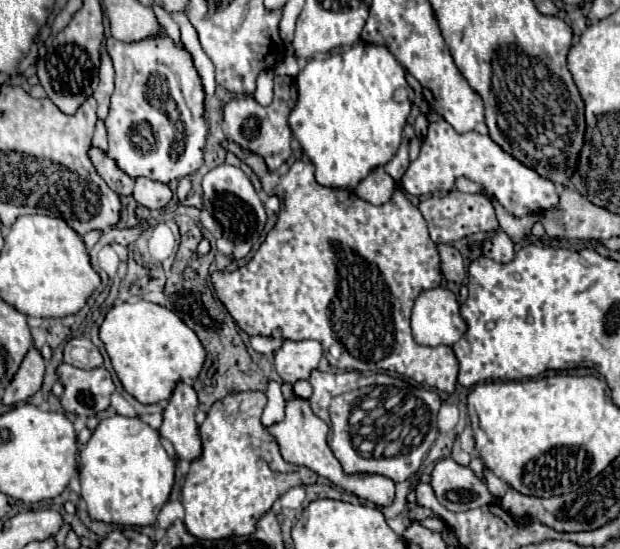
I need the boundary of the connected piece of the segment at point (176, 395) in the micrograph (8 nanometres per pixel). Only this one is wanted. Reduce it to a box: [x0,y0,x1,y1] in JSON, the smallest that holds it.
[159,382,201,460]

